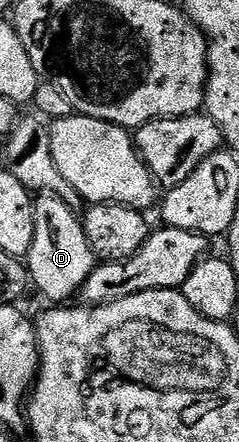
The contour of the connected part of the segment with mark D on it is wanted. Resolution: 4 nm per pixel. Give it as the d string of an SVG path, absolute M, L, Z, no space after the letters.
M41 193L36 196L33 204L35 209L35 237L31 241L31 249L27 256L27 270L32 286L37 286L37 291L45 299L50 299L50 304L61 305L72 295L76 296L84 287L87 277L91 277L95 266L93 250L87 245L87 233L81 224L82 216L72 207L57 196L56 193Z

